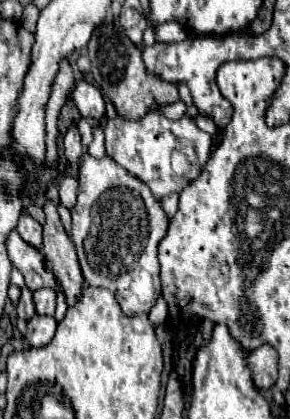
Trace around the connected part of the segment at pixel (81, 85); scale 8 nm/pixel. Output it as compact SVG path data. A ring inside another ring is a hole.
M78 80L74 84L74 88L70 90L68 98L74 100L74 104L82 116L94 119L101 119L104 116L104 98L102 98L100 90L96 86L88 84L86 80Z

